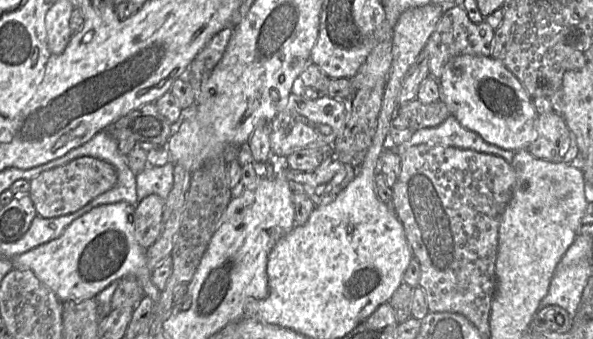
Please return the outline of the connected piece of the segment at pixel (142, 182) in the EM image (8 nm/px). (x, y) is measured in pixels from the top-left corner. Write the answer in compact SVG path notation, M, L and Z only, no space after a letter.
M171 161L163 166L149 166L137 173L136 189L138 199L157 194L166 201L174 184L174 165Z

